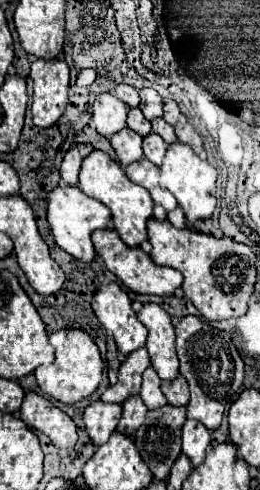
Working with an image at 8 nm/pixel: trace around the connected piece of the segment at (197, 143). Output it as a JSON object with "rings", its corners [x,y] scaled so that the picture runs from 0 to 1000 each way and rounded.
{"rings":[[[715,243],[685,247],[677,276],[685,276],[685,288],[700,288],[708,296],[731,296],[746,304],[746,312],[769,316],[785,308],[785,284],[746,267],[746,259]]]}

